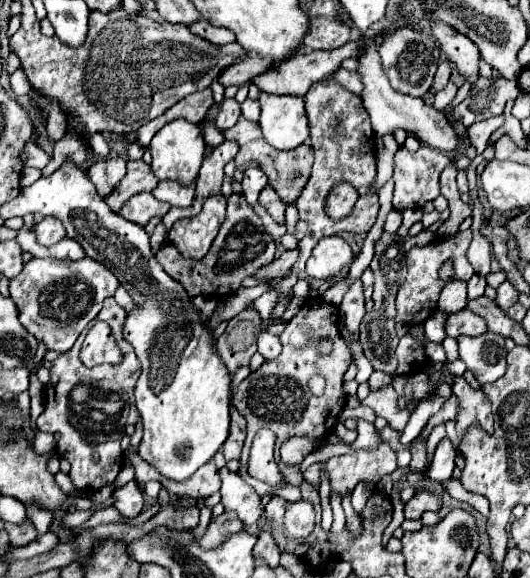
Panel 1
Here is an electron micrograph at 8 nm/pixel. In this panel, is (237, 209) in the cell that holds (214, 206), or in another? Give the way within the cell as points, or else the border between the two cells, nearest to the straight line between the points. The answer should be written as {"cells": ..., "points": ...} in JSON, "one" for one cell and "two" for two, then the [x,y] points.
{"cells":"two","points":[[167,242],[172,243],[177,248],[180,256],[186,257],[188,260],[203,260],[206,258],[225,220],[228,200]]}

